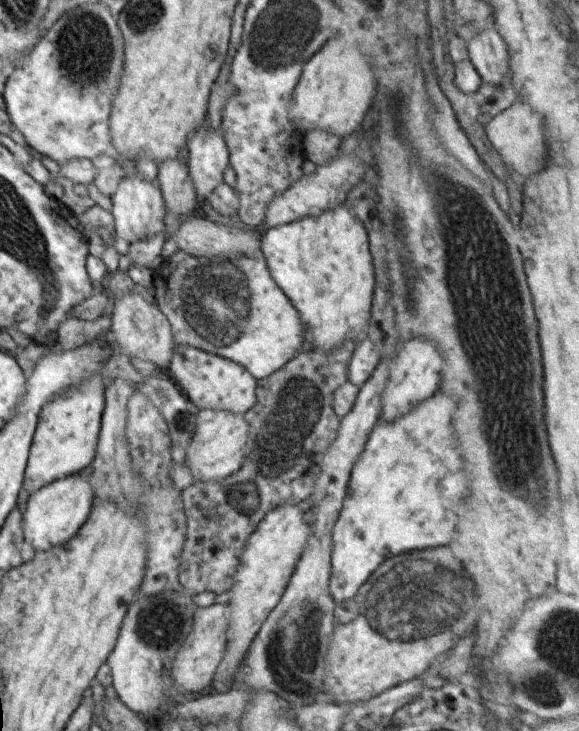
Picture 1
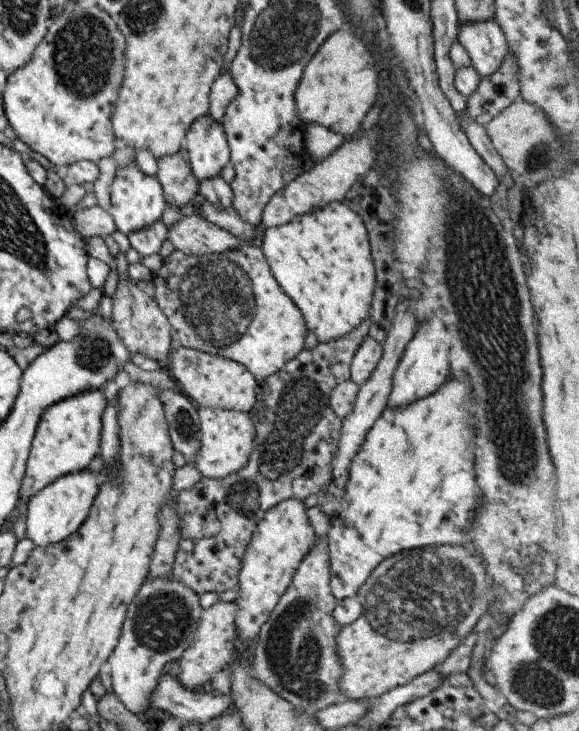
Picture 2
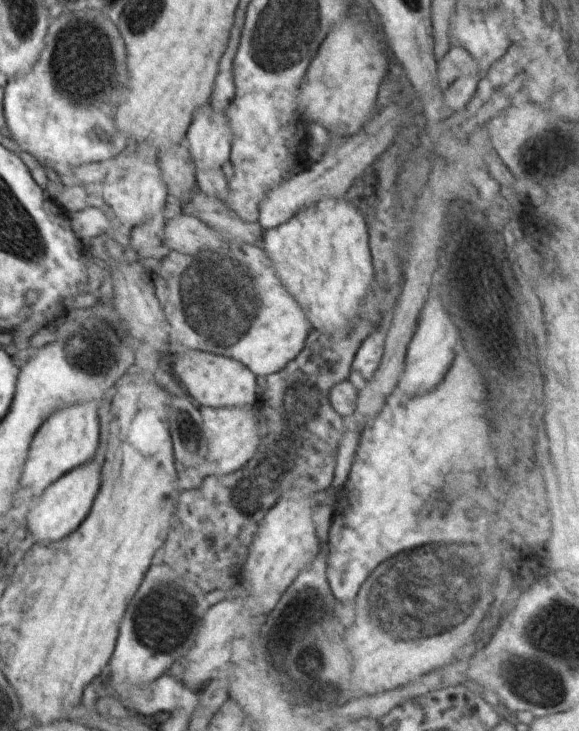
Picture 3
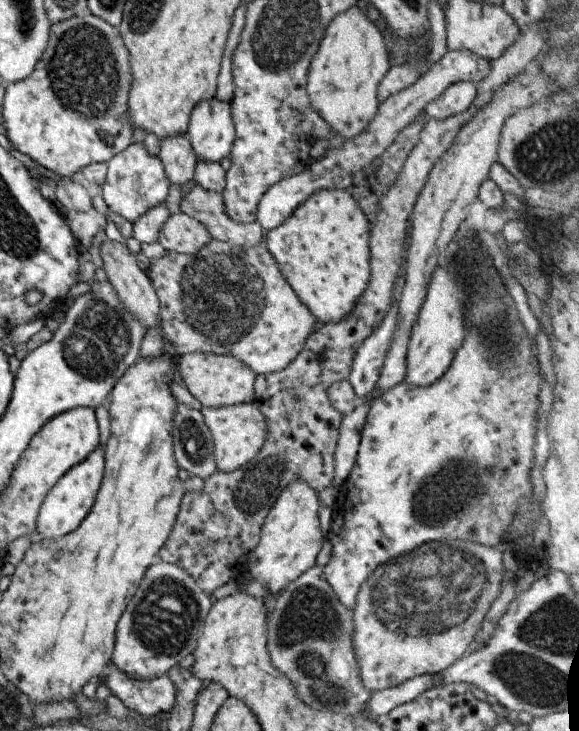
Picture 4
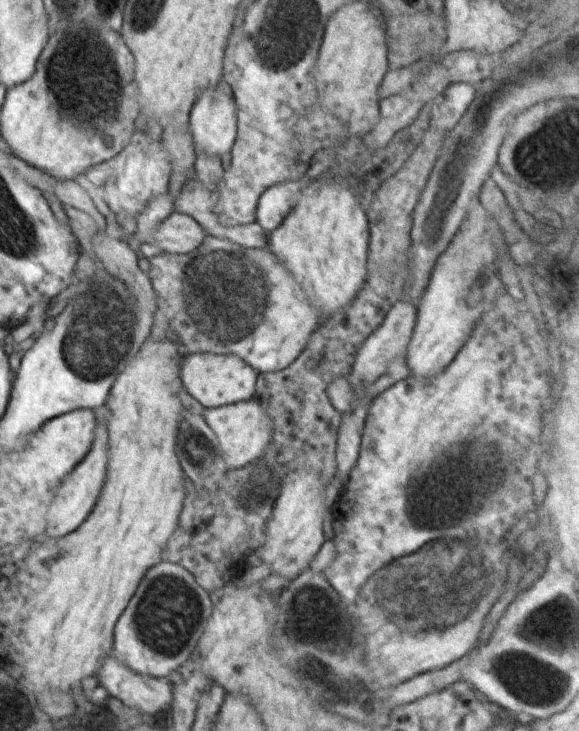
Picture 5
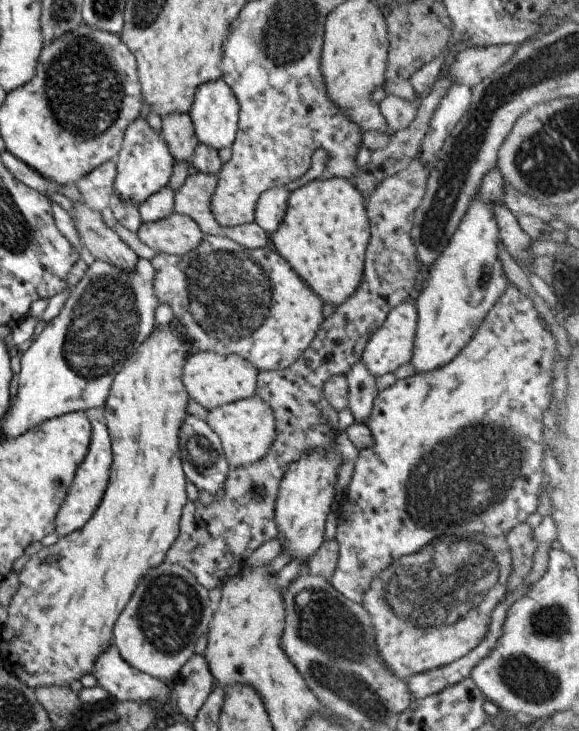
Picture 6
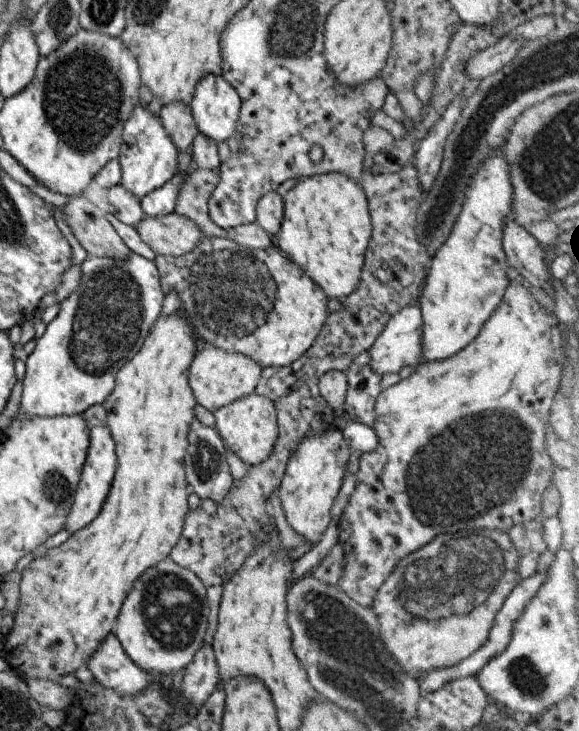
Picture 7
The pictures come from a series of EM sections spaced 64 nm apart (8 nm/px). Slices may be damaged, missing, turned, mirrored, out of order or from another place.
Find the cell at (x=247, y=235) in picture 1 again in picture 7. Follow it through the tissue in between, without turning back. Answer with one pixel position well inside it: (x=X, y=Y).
(x=170, y=236)

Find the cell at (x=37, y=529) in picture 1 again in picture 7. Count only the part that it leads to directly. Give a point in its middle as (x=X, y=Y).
(x=98, y=471)

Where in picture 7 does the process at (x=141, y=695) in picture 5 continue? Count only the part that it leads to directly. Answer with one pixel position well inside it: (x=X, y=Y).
(x=110, y=666)

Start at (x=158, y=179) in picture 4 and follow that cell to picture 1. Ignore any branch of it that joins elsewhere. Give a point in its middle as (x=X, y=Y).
(x=139, y=211)

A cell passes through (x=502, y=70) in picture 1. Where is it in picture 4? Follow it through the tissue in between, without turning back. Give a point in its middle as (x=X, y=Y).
(x=489, y=30)

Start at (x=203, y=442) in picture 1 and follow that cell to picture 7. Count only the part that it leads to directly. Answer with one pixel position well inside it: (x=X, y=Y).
(x=249, y=427)

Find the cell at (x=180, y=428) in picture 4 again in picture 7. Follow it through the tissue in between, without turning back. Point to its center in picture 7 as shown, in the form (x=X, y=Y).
(x=210, y=476)

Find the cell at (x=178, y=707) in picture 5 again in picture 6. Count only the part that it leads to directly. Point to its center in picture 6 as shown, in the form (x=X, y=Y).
(x=195, y=683)

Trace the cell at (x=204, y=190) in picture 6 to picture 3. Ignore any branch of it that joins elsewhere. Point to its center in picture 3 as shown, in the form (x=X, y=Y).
(x=216, y=213)

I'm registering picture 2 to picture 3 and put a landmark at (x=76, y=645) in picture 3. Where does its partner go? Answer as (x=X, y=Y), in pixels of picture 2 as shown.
(x=76, y=645)

